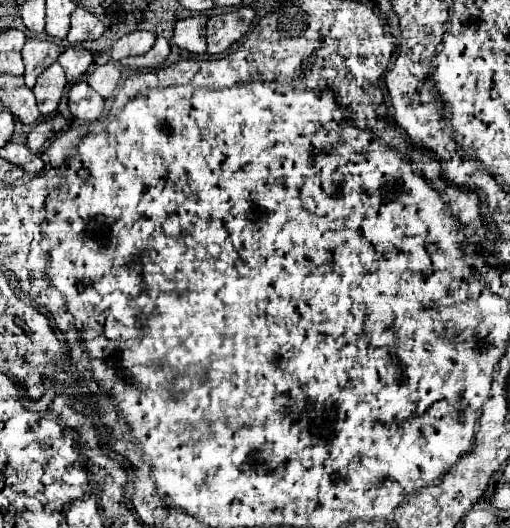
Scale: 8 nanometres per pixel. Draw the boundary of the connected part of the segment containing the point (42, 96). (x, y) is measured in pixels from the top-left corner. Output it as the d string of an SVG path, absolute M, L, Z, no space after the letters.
M53 63L51 67L47 67L39 75L33 93L37 97L37 105L39 105L41 115L51 115L57 111L57 105L61 101L65 85L67 85L67 77L65 77L65 71L59 63Z

